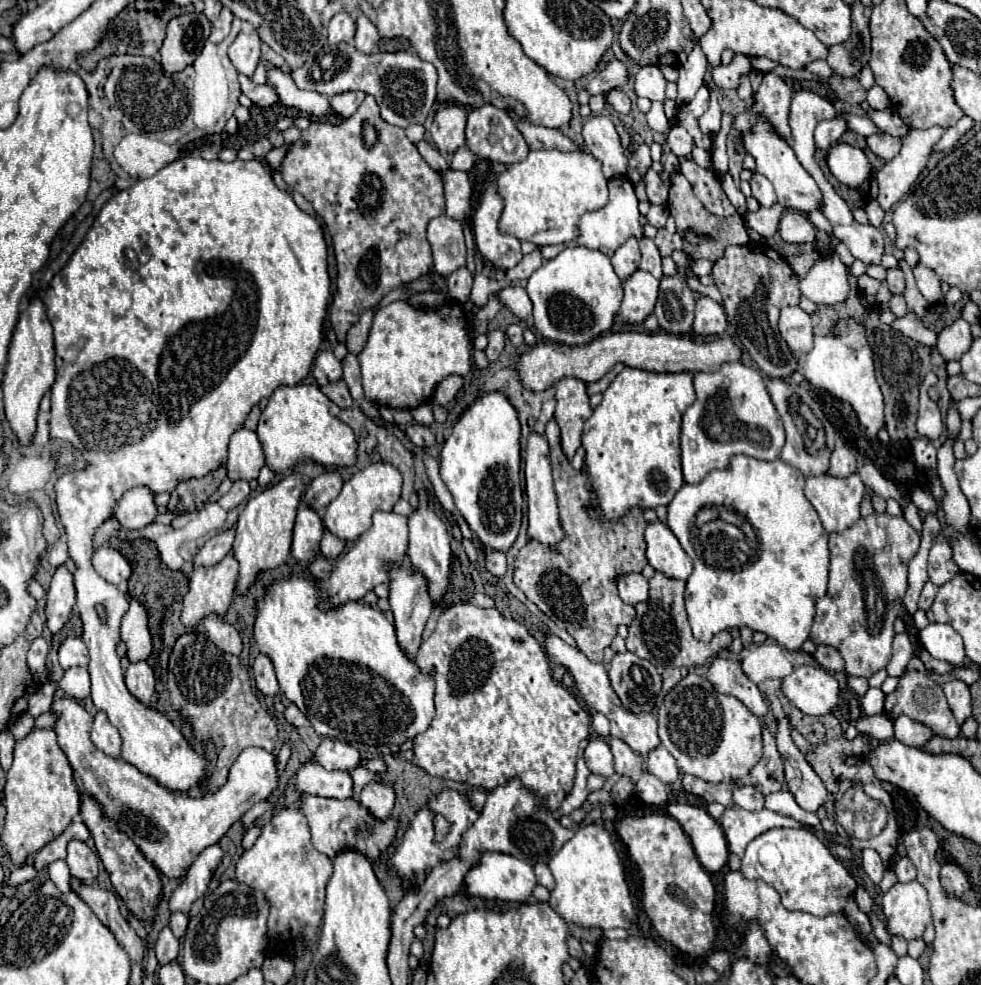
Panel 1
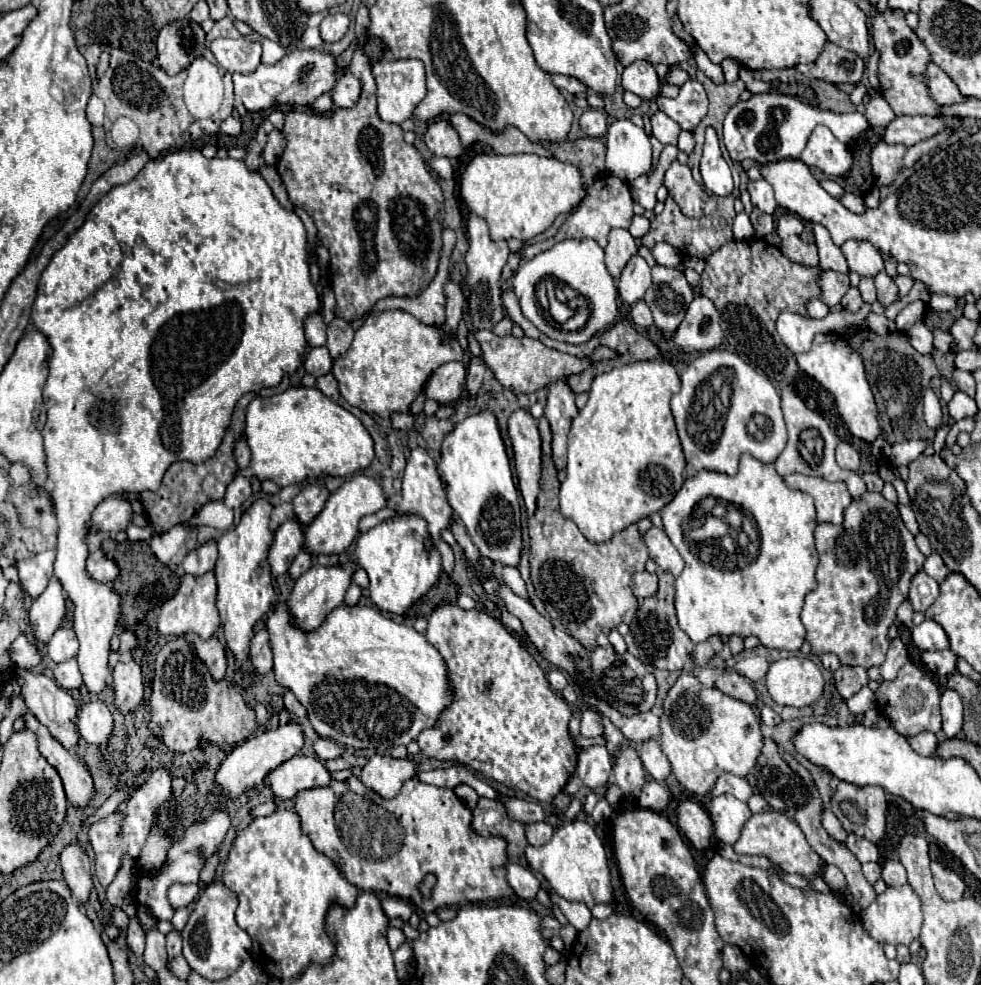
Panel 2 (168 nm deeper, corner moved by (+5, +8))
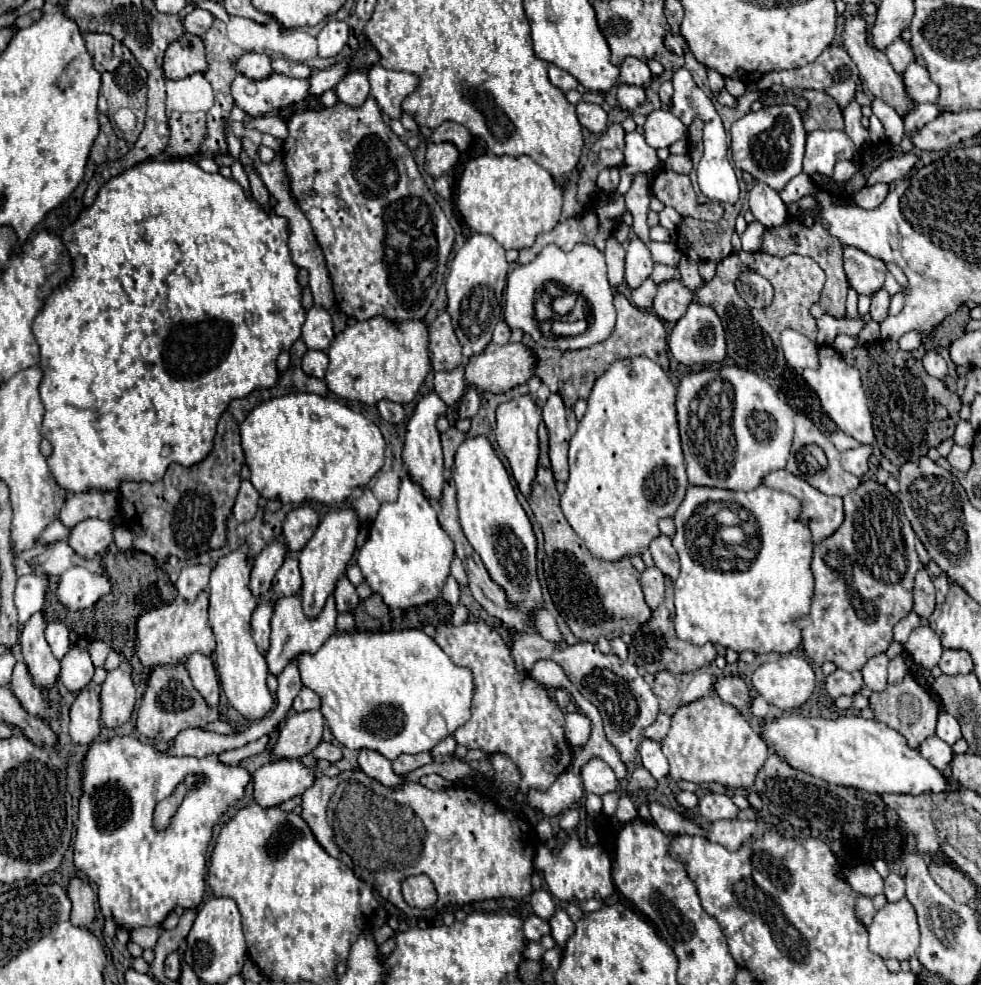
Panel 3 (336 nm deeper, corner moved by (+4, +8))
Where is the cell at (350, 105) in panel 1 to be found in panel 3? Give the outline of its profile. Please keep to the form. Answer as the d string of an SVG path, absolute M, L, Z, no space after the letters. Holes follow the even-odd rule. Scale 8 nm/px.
M348 71L342 81L334 87L338 99L350 107L360 107L370 91L368 77L362 71Z

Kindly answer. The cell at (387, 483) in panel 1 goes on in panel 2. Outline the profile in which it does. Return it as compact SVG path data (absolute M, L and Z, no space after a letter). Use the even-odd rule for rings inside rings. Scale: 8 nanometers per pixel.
M355 473L337 491L333 491L329 495L323 511L305 529L305 549L309 549L309 553L313 553L313 555L317 555L317 553L337 553L337 555L343 553L357 537L359 519L363 515L369 515L369 513L383 509L385 505L387 505L387 497L385 497L381 483L363 475L363 473Z

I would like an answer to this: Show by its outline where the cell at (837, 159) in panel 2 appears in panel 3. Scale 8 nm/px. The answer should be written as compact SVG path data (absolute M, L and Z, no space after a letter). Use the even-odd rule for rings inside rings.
M814 131L806 139L804 173L832 175L834 163L840 159L852 161L856 153L854 143L844 131Z

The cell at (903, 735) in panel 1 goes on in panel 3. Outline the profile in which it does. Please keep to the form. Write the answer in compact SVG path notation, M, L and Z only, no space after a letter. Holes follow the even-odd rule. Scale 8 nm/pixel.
M928 737L922 745L920 745L920 755L930 761L938 771L946 771L954 753L952 753L952 747L946 745L942 739L938 737Z

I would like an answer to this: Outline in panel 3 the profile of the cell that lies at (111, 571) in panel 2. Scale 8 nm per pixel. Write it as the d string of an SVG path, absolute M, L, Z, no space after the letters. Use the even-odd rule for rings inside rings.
M70 567L58 579L56 599L68 611L80 611L94 607L94 603L110 591L106 575L94 575L84 567Z

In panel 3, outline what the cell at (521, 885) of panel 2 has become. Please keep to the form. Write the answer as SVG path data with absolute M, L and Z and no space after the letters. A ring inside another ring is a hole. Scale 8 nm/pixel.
M534 891L534 895L530 897L530 903L532 903L532 909L534 913L544 919L544 921L550 921L554 911L556 911L556 903L554 903L554 897L548 893L548 891Z

